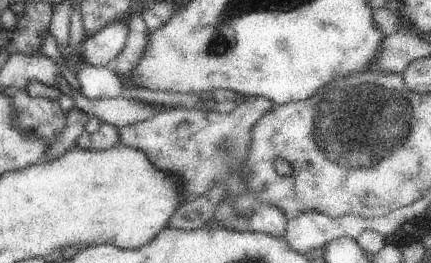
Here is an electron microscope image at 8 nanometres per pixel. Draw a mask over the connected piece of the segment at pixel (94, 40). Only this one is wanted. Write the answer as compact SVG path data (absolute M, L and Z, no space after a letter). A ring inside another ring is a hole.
M126 19L106 25L83 41L81 60L90 66L112 66L128 38Z

